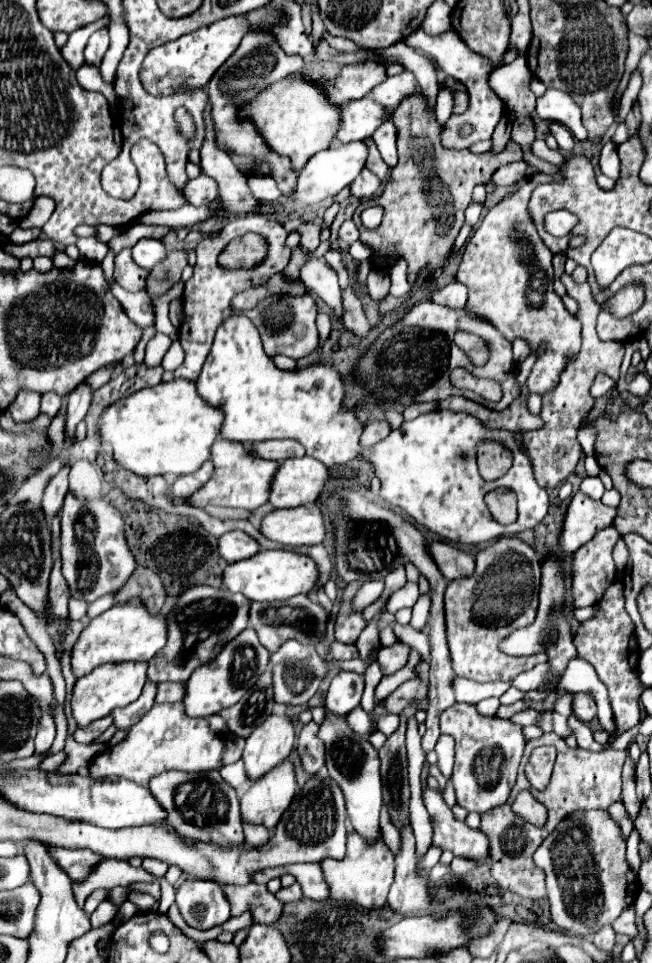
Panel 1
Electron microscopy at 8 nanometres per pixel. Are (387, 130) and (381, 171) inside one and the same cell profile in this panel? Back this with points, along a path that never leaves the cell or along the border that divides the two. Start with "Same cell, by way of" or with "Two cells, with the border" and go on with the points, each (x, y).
Two cells, with the border (370, 140), (373, 141), (373, 143), (378, 147), (378, 150), (380, 151), (382, 158), (386, 161), (386, 164), (388, 164), (388, 166), (391, 169)

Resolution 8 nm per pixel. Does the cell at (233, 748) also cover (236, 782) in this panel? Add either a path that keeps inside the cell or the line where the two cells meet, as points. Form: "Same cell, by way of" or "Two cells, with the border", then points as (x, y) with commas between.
Two cells, with the border (221, 765), (232, 765), (233, 763), (236, 763), (238, 760), (242, 759)

